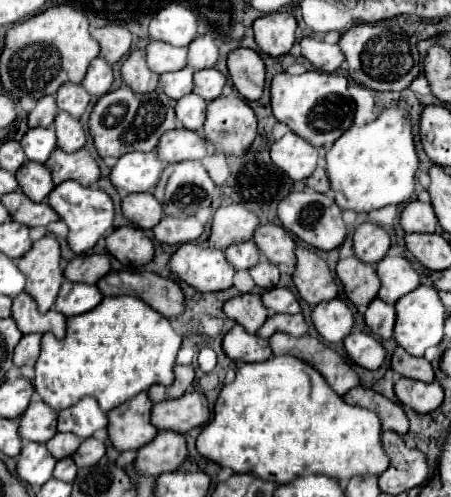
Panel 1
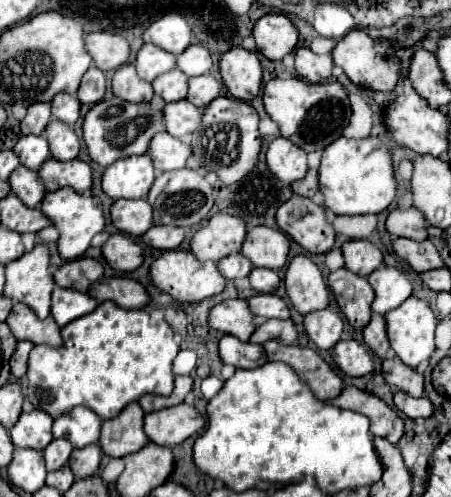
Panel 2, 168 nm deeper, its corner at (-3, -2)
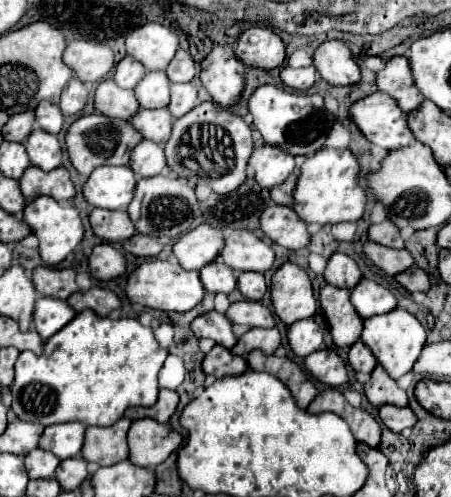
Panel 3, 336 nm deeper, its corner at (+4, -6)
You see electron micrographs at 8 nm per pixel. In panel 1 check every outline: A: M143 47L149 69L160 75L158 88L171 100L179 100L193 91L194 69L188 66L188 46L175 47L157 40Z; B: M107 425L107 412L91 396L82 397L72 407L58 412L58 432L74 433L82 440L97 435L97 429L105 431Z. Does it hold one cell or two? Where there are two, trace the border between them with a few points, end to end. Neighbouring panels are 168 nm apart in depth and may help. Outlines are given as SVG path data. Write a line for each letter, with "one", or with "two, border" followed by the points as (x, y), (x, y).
A: two, border (188, 66), (178, 70), (163, 72), (160, 75)
B: one

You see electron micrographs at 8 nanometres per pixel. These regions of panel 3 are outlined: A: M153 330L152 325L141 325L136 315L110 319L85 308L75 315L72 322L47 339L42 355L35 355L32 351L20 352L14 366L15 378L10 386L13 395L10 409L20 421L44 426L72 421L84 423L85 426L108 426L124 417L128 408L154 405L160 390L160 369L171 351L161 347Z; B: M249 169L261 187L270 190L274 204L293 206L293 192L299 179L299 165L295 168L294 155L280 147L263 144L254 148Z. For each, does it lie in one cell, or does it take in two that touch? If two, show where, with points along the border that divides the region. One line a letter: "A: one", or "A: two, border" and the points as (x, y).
A: one
B: two, border (295, 168), (279, 185), (272, 186), (269, 189)

